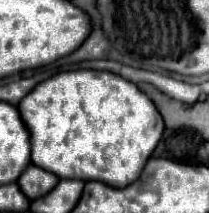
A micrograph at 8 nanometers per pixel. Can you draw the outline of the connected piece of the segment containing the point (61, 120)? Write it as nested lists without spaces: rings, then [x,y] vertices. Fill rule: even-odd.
[[[60,72],[26,94],[18,112],[30,132],[34,166],[42,166],[58,178],[100,180],[118,188],[138,178],[164,130],[162,116],[152,100],[112,72]]]

